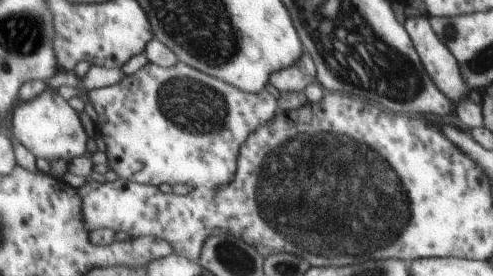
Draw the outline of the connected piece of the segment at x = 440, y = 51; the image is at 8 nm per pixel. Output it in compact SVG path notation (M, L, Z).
M426 16L406 19L404 25L408 25L412 46L431 81L450 102L458 103L466 95L468 86L451 51L431 29Z

